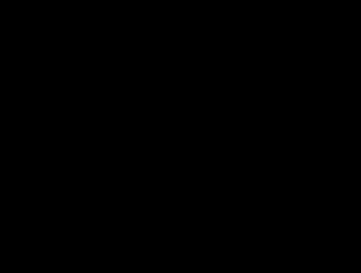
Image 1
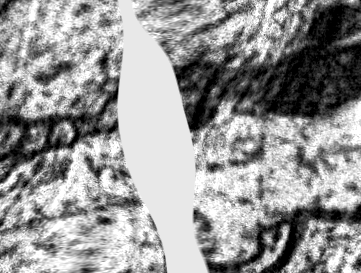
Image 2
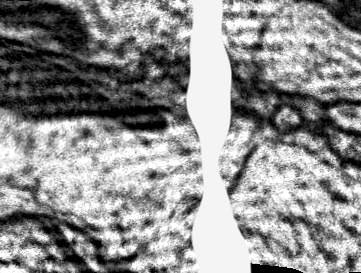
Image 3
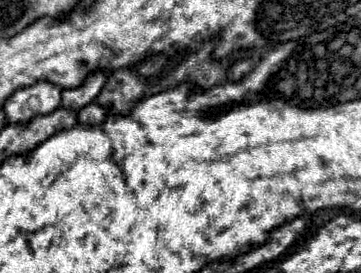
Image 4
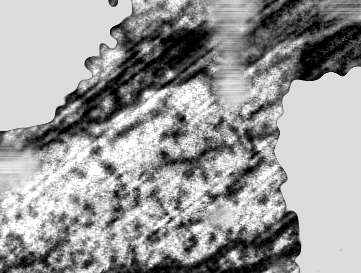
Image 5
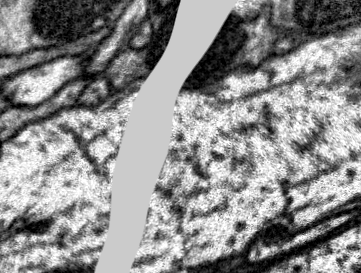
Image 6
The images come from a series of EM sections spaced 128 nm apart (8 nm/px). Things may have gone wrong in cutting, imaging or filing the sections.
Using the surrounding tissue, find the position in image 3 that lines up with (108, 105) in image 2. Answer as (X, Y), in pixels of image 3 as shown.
(239, 94)

